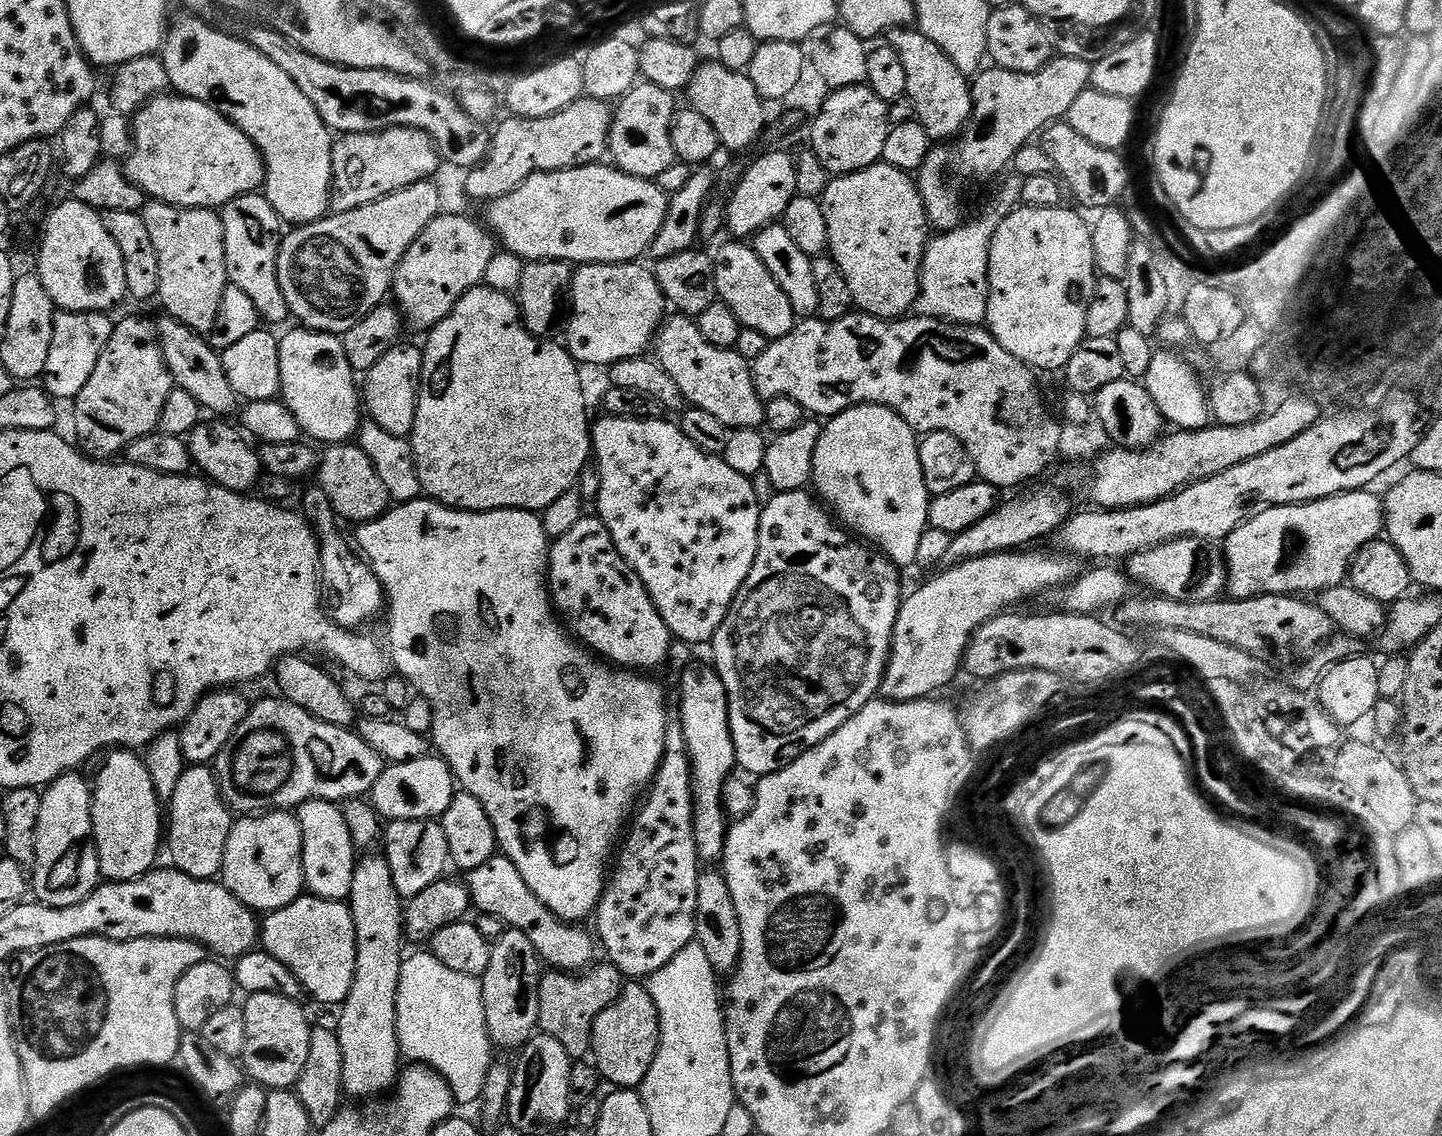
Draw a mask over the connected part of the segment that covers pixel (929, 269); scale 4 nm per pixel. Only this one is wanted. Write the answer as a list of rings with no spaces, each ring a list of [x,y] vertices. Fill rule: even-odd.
[[[1018,175],[1003,177],[1004,185],[996,196],[996,205],[981,218],[977,224],[961,223],[960,227],[950,232],[940,232],[928,241],[928,249],[924,252],[924,265],[920,271],[920,297],[916,300],[915,311],[929,320],[943,320],[949,324],[983,325],[988,319],[988,267],[990,266],[990,242],[1002,226],[1002,222],[1020,204],[1020,191],[1024,185]]]

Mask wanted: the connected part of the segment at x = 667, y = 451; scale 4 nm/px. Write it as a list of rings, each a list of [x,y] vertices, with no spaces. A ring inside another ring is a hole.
[[[601,417],[592,424],[594,464],[601,478],[601,490],[594,501],[598,519],[610,530],[618,554],[646,586],[673,637],[679,643],[707,645],[728,617],[758,554],[762,499],[752,485],[755,483],[738,470],[730,470],[723,456],[712,456],[694,446],[679,423],[671,424],[668,418]]]

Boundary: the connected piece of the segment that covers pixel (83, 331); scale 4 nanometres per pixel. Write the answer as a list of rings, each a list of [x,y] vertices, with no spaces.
[[[57,311],[54,338],[50,342],[50,358],[46,358],[46,370],[42,377],[42,387],[53,400],[72,402],[78,394],[82,394],[82,386],[90,382],[94,366],[98,366],[98,358],[102,358],[102,350],[106,350],[106,342],[110,342],[114,327],[112,318],[106,312]]]

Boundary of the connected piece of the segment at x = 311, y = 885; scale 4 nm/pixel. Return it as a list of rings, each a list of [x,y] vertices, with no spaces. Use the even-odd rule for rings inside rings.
[[[311,800],[301,804],[294,812],[296,821],[302,830],[302,842],[304,843],[304,886],[311,895],[323,900],[347,901],[352,883],[354,882],[354,870],[358,859],[358,850],[350,838],[350,830],[346,830],[346,822],[342,819],[339,807],[330,800]]]

